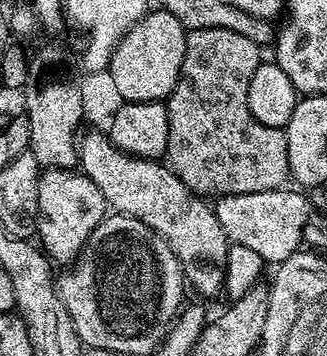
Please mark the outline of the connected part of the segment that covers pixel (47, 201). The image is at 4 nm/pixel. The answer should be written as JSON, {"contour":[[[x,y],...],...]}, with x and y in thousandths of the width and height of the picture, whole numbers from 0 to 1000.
{"contour":[[[135,472],[119,489],[113,525],[113,581],[119,584],[119,640],[113,677],[159,736],[226,736],[272,660],[330,607],[333,579],[321,548],[309,548],[297,514],[229,475]]]}

